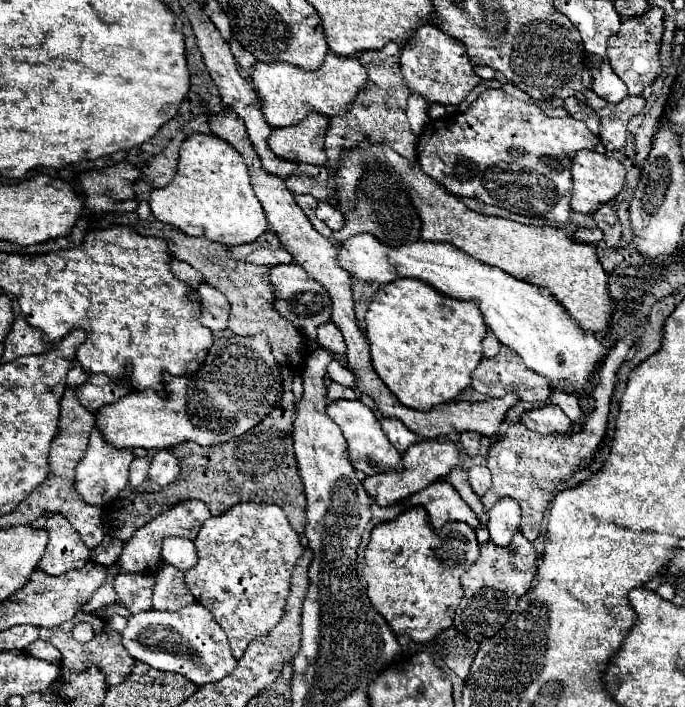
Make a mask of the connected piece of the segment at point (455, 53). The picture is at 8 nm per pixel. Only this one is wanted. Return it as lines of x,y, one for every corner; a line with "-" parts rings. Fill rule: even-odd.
422,26
414,32
414,36
410,38
410,44
402,50
400,56
400,70
402,76
406,78
406,84
412,92
422,94
428,104
444,104
444,106
456,106
460,102
464,102
464,98
470,94
470,90
474,90
482,78
474,72
476,64
468,58
466,46
452,38
446,36
444,32
440,32
436,26

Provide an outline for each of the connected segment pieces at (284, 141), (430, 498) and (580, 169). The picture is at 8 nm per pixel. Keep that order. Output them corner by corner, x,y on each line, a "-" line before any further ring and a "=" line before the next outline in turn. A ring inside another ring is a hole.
310,112
304,120
294,126
274,128
268,146
270,150
288,162
308,162
316,166
326,164
326,152
322,144
322,134
326,132
328,116
=
446,480
432,482
428,488
412,496
410,502
426,508
430,516
430,524
434,528
442,528
448,520
466,522
474,530
480,528
480,520
476,518
476,514
468,508
468,504
458,496
458,492
=
580,150
580,152
576,152
570,170
572,170
572,182
574,182
574,194
572,194
572,200
570,200
570,208
574,212
590,214
590,212
594,212
594,208
610,202
612,198
616,198
622,192
626,170
618,160
608,158
606,154

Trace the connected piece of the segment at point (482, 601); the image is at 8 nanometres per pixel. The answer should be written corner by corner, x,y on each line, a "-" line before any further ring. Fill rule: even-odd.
520,532
514,535
510,548
498,548
492,542
482,544
478,560
460,578
464,598
460,600
454,612
454,628
466,634
470,640
476,640
478,644
494,636
514,612
518,598
524,592
528,592
534,574
536,574
536,550

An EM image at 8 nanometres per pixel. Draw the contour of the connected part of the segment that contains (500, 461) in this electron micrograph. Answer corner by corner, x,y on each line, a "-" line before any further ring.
626,336
626,340
620,340
614,346
614,350
606,356
606,362
598,374
596,390
594,390
598,410
594,410
590,414
590,418
586,420
586,424
580,432
538,434
538,432
530,432
526,426
516,422
516,424
508,424
506,434
500,434
490,444
486,466
492,472
492,486
482,496
482,504
486,510
490,510
500,498
510,496
510,498
518,500
518,504
522,508
522,534
530,542
534,542
542,530
544,514
546,514
546,510
548,510
548,506
556,494
556,484
560,480
566,480
580,464
588,464
592,452
596,452
596,448
600,446
600,442
606,434
608,402
610,402
612,388
616,384
616,370
622,364
622,360
626,358
632,342
634,342
634,338

